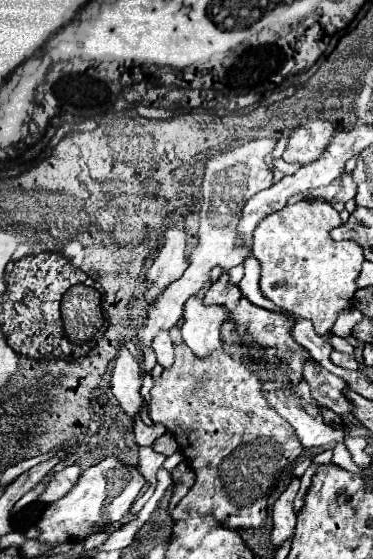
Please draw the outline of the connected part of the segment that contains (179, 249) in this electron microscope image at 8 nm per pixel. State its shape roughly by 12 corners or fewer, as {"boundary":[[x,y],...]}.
{"boundary":[[171,222],[151,268],[149,304],[185,270],[183,222]]}

